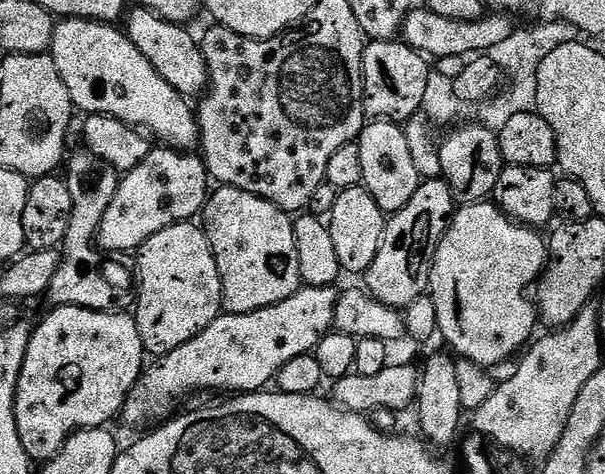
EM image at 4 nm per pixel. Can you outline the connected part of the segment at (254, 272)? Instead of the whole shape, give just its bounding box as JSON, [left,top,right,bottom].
[203,185,301,313]

